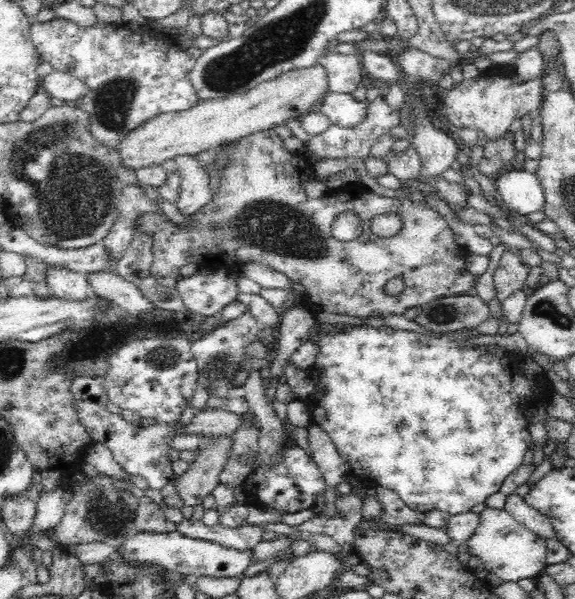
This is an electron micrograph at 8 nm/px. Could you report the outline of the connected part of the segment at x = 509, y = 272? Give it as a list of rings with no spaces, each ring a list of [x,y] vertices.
[[[507,246],[493,274],[496,296],[501,304],[514,290],[524,288],[529,269],[530,267],[521,260],[518,249]]]

